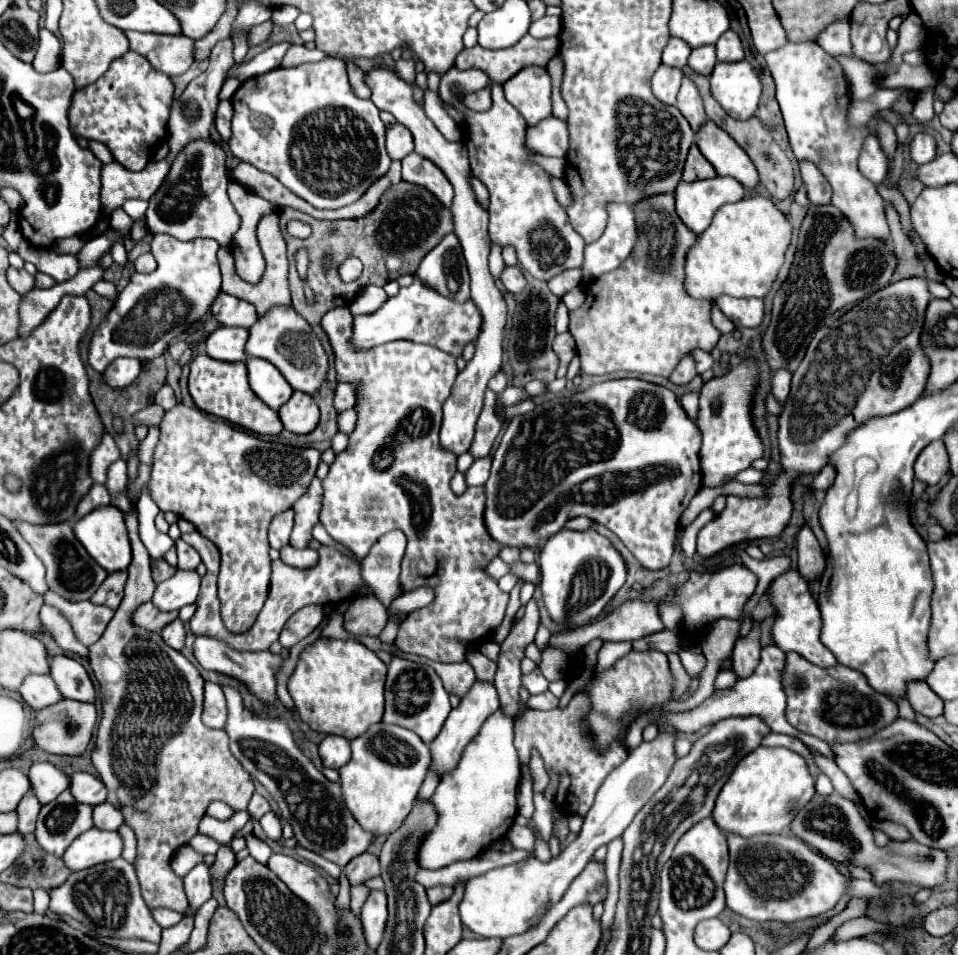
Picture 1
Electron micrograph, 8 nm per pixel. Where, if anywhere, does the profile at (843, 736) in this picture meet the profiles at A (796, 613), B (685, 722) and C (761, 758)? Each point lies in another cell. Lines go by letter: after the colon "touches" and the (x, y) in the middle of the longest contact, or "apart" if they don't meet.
A: touches (806, 659)
B: touches (785, 709)
C: apart

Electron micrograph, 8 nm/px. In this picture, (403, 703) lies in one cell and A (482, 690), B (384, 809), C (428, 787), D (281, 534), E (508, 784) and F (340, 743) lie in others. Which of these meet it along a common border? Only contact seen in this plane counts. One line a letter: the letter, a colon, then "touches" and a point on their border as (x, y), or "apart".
A: touches (441, 728)
B: touches (409, 729)
C: apart
D: apart
E: apart
F: apart

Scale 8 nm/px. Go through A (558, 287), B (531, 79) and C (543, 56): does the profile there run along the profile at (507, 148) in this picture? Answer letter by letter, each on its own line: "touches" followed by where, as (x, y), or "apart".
A: touches (563, 270)
B: touches (513, 106)
C: touches (482, 70)

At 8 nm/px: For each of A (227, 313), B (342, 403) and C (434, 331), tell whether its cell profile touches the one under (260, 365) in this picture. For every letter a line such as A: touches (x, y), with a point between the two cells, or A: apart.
A: apart
B: apart
C: apart

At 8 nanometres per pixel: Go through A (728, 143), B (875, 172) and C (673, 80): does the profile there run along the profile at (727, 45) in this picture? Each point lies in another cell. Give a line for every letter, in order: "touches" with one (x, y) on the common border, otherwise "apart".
A: apart
B: apart
C: apart

